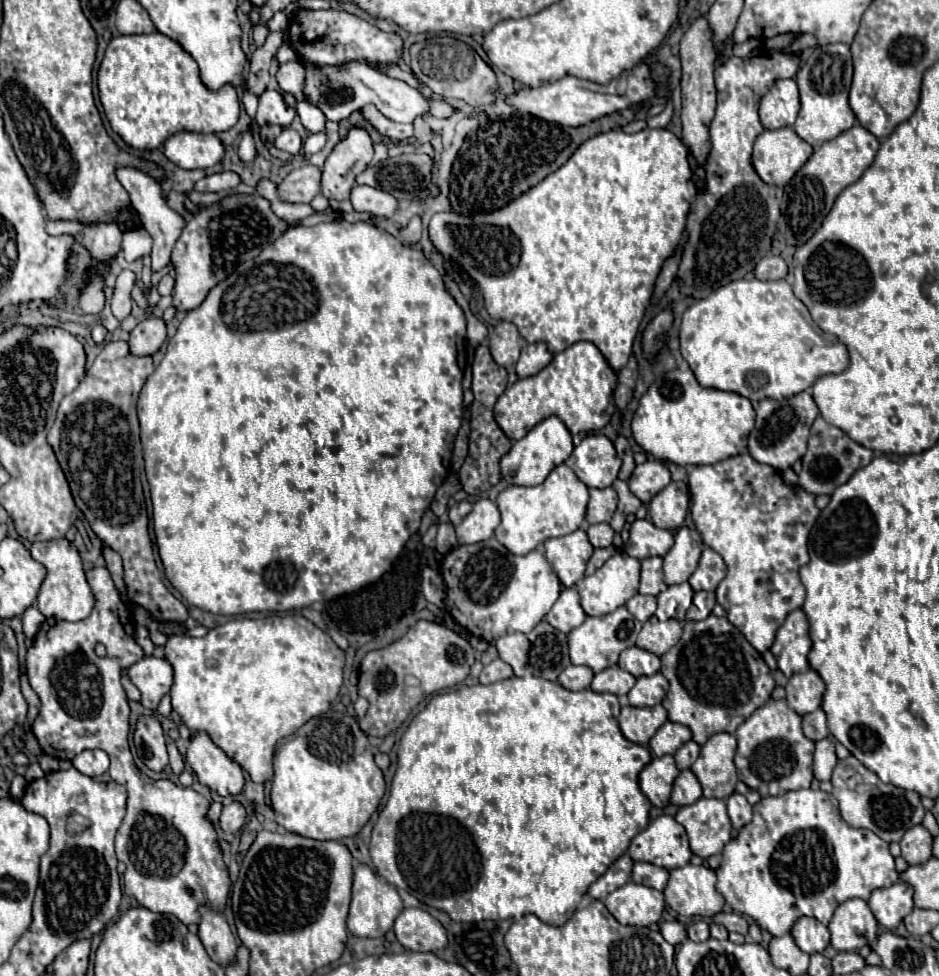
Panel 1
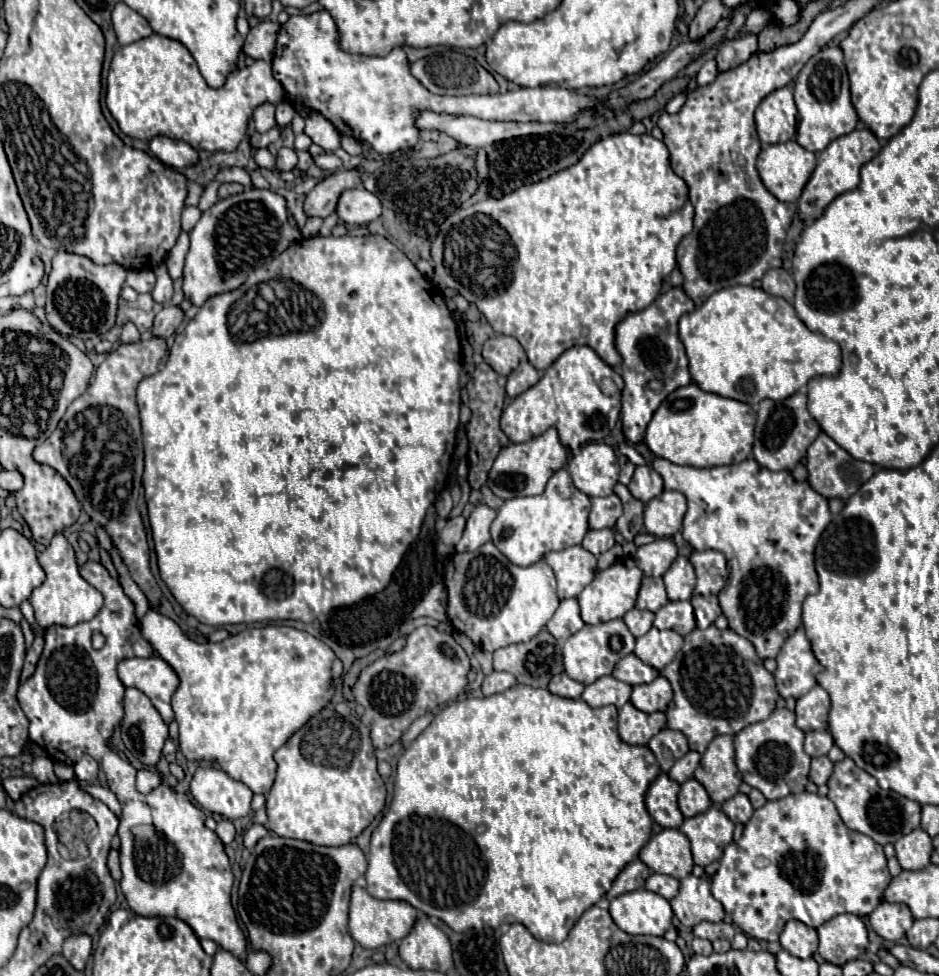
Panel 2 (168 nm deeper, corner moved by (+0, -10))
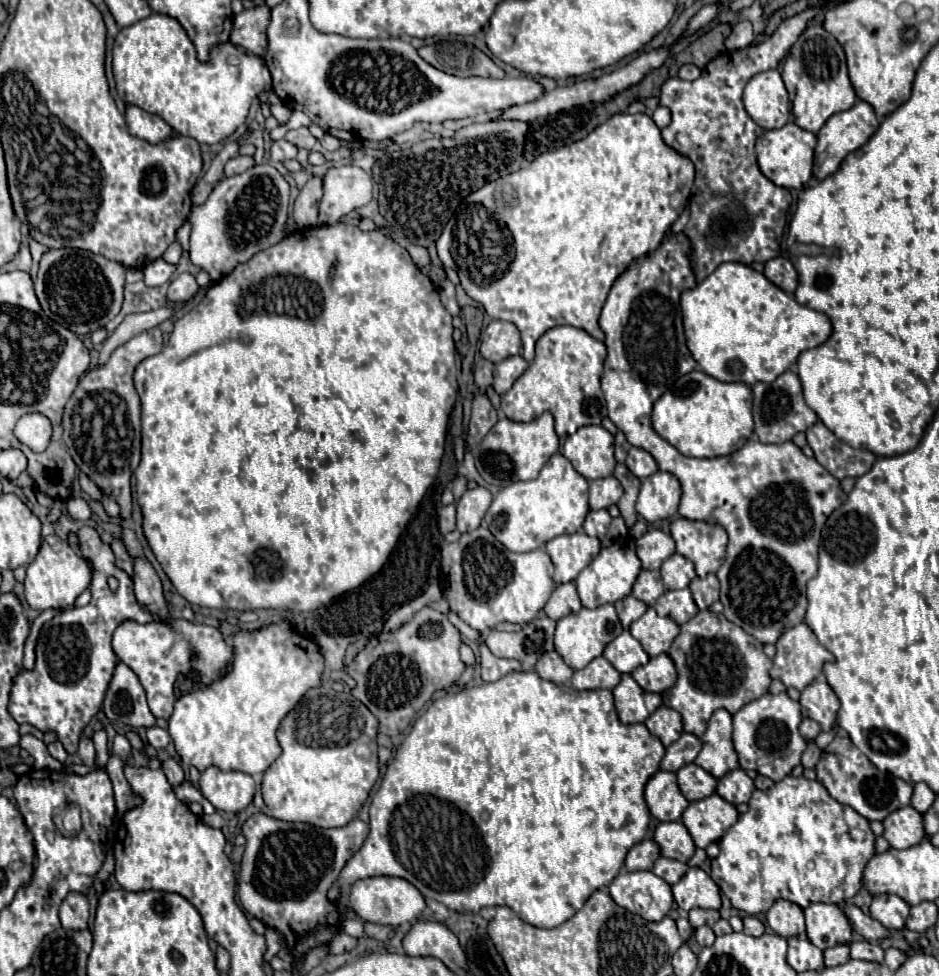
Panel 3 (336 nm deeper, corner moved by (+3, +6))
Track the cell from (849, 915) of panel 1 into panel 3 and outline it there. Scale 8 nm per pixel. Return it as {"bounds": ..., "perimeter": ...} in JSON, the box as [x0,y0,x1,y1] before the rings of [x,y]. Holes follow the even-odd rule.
{"bounds":[805,904,851,950],"perimeter":[[[809,904],[805,910],[809,940],[825,950],[851,940],[851,924],[837,904]]]}

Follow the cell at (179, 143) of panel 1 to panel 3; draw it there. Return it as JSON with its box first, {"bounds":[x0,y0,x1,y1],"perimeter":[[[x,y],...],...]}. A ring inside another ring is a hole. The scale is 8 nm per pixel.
{"bounds":[125,106,171,144],"perimeter":[[[127,106],[125,108],[125,124],[127,124],[127,132],[131,136],[143,138],[151,144],[157,144],[157,142],[171,138],[169,124],[155,114],[141,110],[139,106]]]}

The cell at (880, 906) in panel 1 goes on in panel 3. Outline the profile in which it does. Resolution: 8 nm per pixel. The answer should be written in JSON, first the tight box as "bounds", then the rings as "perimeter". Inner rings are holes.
{"bounds":[869,894,909,930],"perimeter":[[[893,894],[875,896],[869,908],[871,918],[881,922],[887,930],[901,930],[909,916],[909,904]]]}

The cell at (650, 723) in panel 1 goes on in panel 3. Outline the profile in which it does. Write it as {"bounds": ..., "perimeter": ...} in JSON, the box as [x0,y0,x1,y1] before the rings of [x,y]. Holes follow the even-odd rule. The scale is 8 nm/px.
{"bounds":[613,674,661,724],"perimeter":[[[623,674],[621,682],[613,688],[615,708],[623,724],[645,722],[647,716],[661,706],[661,694],[645,692],[631,674]]]}

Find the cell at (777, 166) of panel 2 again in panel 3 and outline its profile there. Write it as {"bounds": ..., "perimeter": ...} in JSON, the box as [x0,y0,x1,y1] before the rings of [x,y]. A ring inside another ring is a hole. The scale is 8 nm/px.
{"bounds":[755,122,817,190],"perimeter":[[[789,122],[783,128],[777,128],[777,130],[767,130],[757,140],[757,146],[755,146],[759,168],[777,186],[801,190],[803,186],[807,186],[807,182],[813,176],[813,150],[815,150],[815,144],[817,144],[817,136],[809,130],[799,128],[795,122]]]}

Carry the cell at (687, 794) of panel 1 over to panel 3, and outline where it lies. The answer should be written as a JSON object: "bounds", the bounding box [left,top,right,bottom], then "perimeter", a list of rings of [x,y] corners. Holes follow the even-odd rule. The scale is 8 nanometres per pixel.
{"bounds":[677,764,717,802],"perimeter":[[[697,764],[683,766],[677,772],[677,780],[679,780],[679,788],[681,788],[683,796],[689,802],[703,800],[703,798],[711,796],[715,792],[715,788],[717,788],[717,778],[713,778],[709,772],[705,772]]]}

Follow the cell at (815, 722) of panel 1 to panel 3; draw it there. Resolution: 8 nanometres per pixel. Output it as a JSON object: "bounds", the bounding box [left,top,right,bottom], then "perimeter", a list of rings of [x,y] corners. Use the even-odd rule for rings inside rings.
{"bounds":[799,718,821,740],"perimeter":[[[805,718],[805,720],[801,722],[801,726],[799,726],[799,732],[801,732],[801,736],[803,736],[805,740],[813,740],[813,738],[821,732],[821,728],[819,728],[819,724],[815,724],[815,720]]]}

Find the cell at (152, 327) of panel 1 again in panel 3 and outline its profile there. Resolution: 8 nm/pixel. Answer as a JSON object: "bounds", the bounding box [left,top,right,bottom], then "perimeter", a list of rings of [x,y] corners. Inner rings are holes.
{"bounds":[167,272,199,302],"perimeter":[[[183,272],[183,274],[179,274],[175,280],[171,280],[169,290],[167,290],[167,298],[169,298],[171,302],[185,302],[185,300],[189,300],[197,290],[199,290],[199,284],[197,284],[195,276]]]}

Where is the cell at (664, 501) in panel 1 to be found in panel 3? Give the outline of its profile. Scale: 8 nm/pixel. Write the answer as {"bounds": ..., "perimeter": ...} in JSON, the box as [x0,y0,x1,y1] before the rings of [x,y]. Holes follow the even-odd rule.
{"bounds":[637,472,679,522],"perimeter":[[[655,472],[641,482],[641,490],[637,496],[637,512],[647,522],[665,520],[677,514],[679,498],[679,480],[669,472]]]}

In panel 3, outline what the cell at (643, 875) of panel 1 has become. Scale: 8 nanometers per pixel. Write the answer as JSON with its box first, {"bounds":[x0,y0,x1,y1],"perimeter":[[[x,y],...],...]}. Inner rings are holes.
{"bounds":[653,858,687,884],"perimeter":[[[659,858],[653,866],[653,872],[657,876],[661,876],[667,884],[677,884],[681,880],[681,876],[687,872],[687,864],[679,862],[679,860],[671,860],[671,858]]]}

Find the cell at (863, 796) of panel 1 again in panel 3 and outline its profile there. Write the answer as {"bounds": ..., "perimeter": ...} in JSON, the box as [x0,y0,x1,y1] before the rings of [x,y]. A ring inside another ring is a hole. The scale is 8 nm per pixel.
{"bounds":[815,734,913,820],"perimeter":[[[837,734],[833,742],[823,750],[821,760],[815,766],[817,780],[827,788],[827,792],[841,804],[851,806],[867,820],[885,820],[895,808],[907,806],[913,794],[913,786],[893,774],[879,772],[865,754],[861,754],[847,734]]]}

